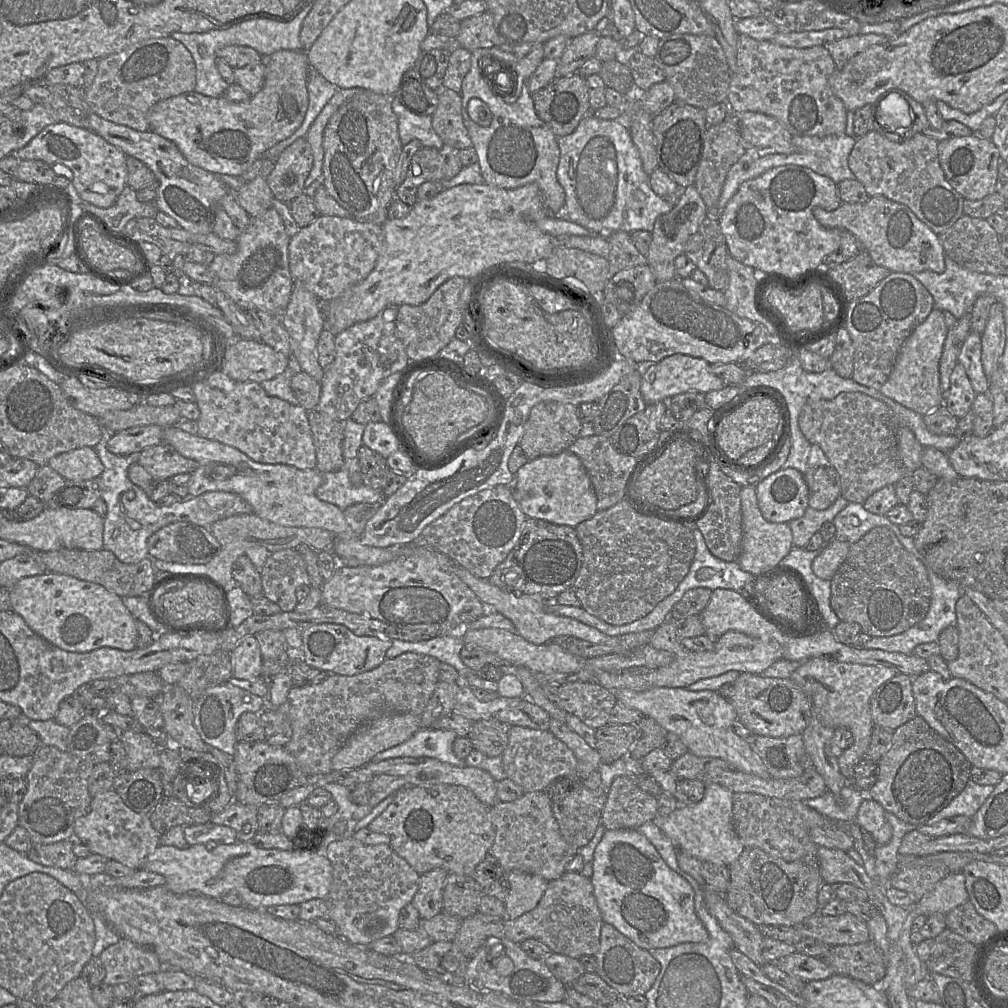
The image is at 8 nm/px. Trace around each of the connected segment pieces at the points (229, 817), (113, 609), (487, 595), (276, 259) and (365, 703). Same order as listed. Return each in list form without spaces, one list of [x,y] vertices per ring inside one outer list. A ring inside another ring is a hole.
[[[233,801],[222,812],[213,814],[211,823],[235,830],[238,842],[252,842],[258,833],[258,807]]]
[[[44,572],[21,578],[10,589],[12,611],[19,614],[39,636],[53,645],[69,651],[85,653],[101,647],[124,651],[136,648],[136,619],[122,602],[122,598],[97,583],[80,580],[66,574]]]
[[[437,552],[437,559],[442,570],[457,575],[470,587],[470,589],[486,605],[489,611],[497,611],[510,619],[516,627],[518,634],[532,644],[545,644],[558,636],[573,636],[593,644],[602,644],[606,642],[607,638],[609,638],[609,636],[599,630],[585,625],[575,619],[545,612],[545,600],[539,596],[526,595],[521,592],[504,591],[491,584],[488,579],[481,579],[475,576],[466,568],[457,564],[449,556],[441,552]]]
[[[271,206],[261,215],[251,217],[250,224],[235,241],[235,253],[215,255],[209,265],[214,273],[212,286],[227,294],[245,310],[259,309],[282,318],[290,301],[294,281],[289,269],[290,237],[277,210]]]
[[[405,652],[395,658],[386,658],[378,667],[352,676],[329,674],[322,682],[299,687],[293,686],[286,701],[277,708],[289,721],[292,738],[286,750],[294,757],[300,769],[308,776],[325,775],[332,770],[332,759],[347,740],[363,725],[391,714],[421,716],[439,682],[441,661],[433,656]]]

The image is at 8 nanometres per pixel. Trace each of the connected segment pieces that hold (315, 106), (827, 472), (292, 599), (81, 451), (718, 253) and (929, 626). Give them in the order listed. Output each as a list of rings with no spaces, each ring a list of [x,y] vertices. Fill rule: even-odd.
[[[309,65],[309,75],[307,81],[308,88],[308,108],[301,126],[287,139],[278,142],[262,154],[262,158],[276,160],[279,155],[293,142],[301,137],[305,137],[312,123],[320,114],[325,105],[330,101],[338,88],[328,82],[322,75],[314,71]]]
[[[811,444],[803,475],[809,489],[809,507],[825,510],[841,496],[840,477],[819,445]]]
[[[284,549],[269,554],[260,569],[263,594],[276,603],[283,612],[290,612],[297,604],[296,591],[302,585],[310,585],[306,564],[296,549]]]
[[[81,447],[49,459],[47,465],[67,481],[84,481],[99,477],[104,465],[94,447]]]
[[[707,215],[705,217],[697,232],[686,242],[683,254],[706,275],[709,287],[723,292],[727,289],[730,282],[729,269],[726,263],[728,248],[720,230],[717,216]]]
[[[928,570],[928,575],[932,586],[932,596],[925,618],[900,634],[888,637],[872,637],[864,645],[865,649],[880,649],[887,652],[911,655],[916,646],[929,642],[938,642],[939,635],[945,628],[949,626],[956,627],[955,606],[958,599],[964,594],[962,586],[955,581],[940,578],[932,570]]]

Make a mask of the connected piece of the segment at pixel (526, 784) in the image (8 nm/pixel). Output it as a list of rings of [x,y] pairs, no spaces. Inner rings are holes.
[[[511,726],[509,742],[501,755],[507,779],[518,784],[524,793],[544,791],[555,779],[576,773],[577,759],[568,746],[549,730]]]

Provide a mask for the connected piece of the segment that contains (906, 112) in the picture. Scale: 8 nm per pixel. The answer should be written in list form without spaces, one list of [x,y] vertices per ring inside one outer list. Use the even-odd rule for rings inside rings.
[[[891,91],[874,106],[874,119],[886,132],[905,129],[912,123],[910,107],[900,92]]]

